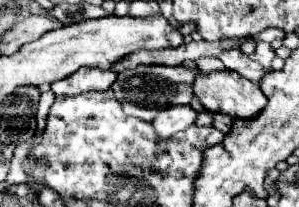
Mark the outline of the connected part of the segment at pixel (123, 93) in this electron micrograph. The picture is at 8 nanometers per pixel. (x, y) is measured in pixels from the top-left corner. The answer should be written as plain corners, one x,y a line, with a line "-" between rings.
139,65
137,69
121,71
119,81
115,81
115,85
111,89
113,89
115,97
119,97
123,111
127,115
133,115
133,117
139,117
139,119
145,119
145,121
153,121
159,111
169,109
173,105
183,105
183,103
193,101
193,97
195,97
193,83
195,83
199,73
201,73
199,69
187,69
183,65
179,65
179,67

